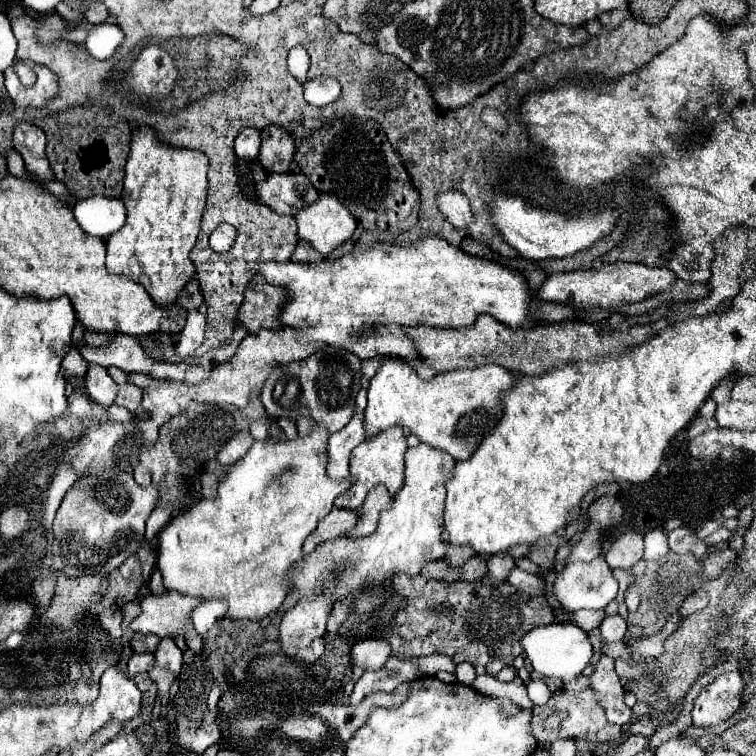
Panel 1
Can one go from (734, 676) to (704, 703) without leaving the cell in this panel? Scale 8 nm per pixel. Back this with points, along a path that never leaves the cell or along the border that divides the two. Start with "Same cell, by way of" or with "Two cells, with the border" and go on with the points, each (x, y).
Same cell, by way of (733, 682), (718, 688)

